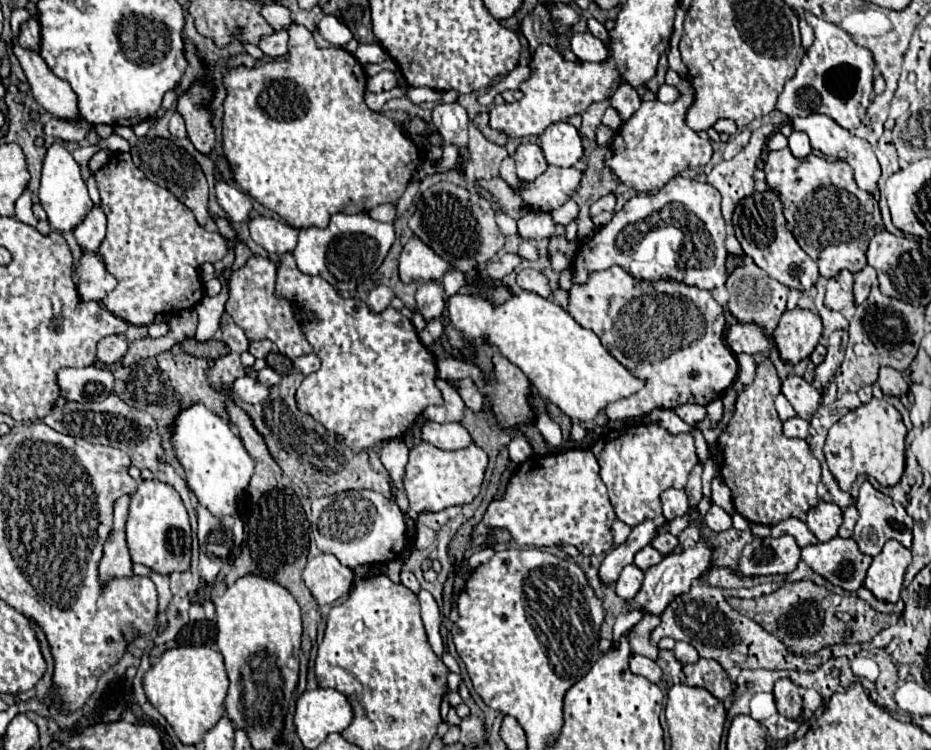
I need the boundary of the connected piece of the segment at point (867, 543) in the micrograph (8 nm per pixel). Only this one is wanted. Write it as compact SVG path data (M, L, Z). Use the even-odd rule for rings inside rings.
M864 481L860 487L856 509L860 513L860 519L854 527L854 541L858 543L858 549L864 555L872 555L872 557L878 555L888 539L894 539L908 549L912 547L912 517L904 511L900 503L894 503L888 495L876 491L868 481Z

